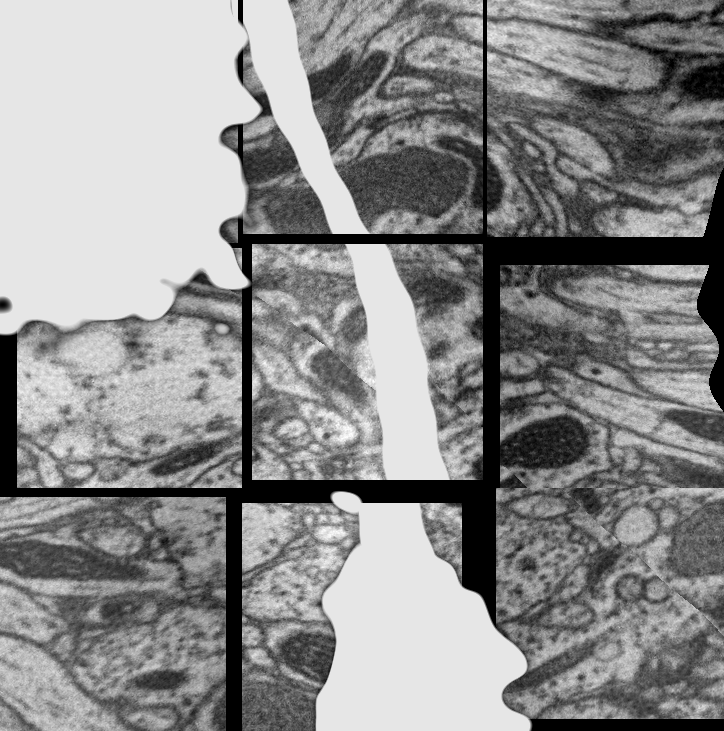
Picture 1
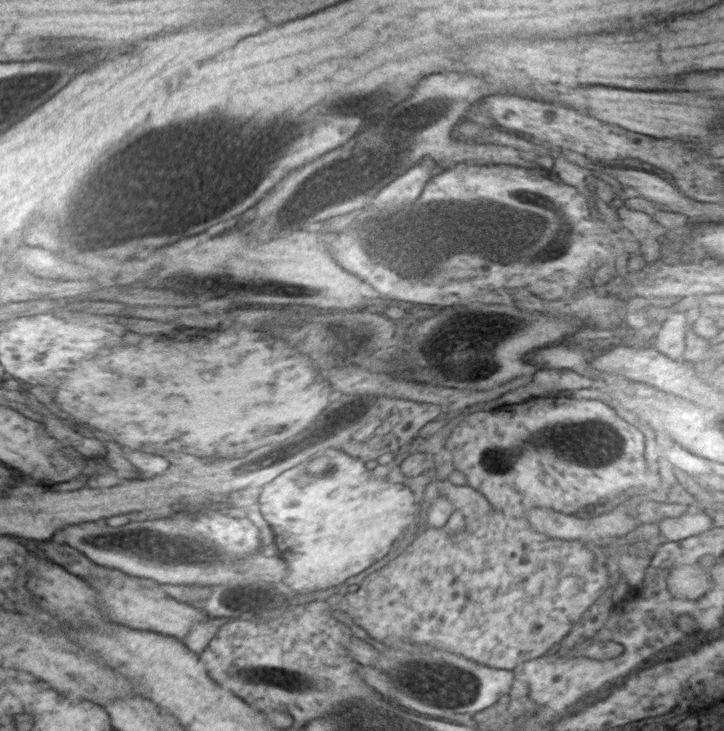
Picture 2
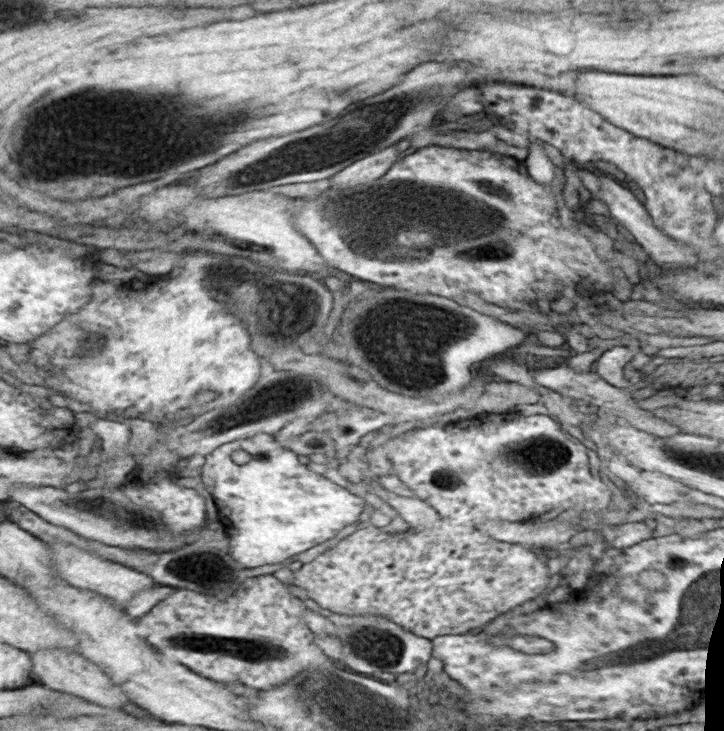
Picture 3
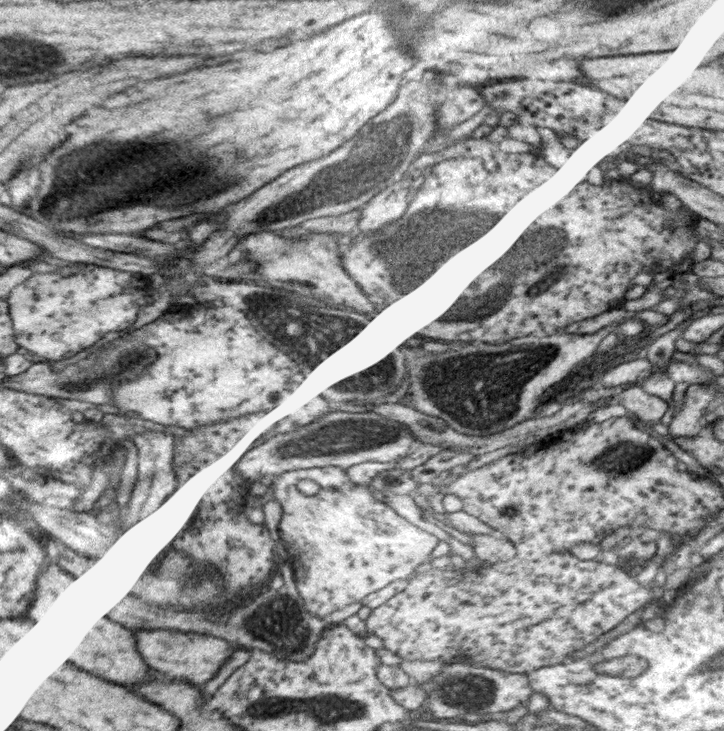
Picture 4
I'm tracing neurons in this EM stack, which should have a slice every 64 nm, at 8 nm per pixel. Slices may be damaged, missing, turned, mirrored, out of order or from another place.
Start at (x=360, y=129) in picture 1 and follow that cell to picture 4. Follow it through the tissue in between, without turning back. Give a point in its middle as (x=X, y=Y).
(x=389, y=204)

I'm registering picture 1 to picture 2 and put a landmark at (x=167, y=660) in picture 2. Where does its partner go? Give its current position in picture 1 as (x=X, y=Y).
(x=31, y=668)

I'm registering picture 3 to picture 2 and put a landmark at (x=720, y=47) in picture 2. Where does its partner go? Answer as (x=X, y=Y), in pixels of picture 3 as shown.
(x=710, y=29)

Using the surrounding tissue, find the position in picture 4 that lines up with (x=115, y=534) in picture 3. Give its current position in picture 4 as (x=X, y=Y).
(x=182, y=596)

